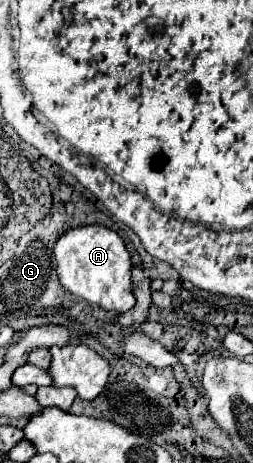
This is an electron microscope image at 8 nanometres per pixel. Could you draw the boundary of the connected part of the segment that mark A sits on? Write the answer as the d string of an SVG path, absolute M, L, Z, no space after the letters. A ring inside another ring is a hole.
M86 225L66 231L56 247L54 255L58 261L56 273L62 283L62 287L90 305L102 307L106 311L114 313L126 313L134 307L134 295L132 295L132 281L130 281L130 253L124 247L124 241L112 231L102 225Z

